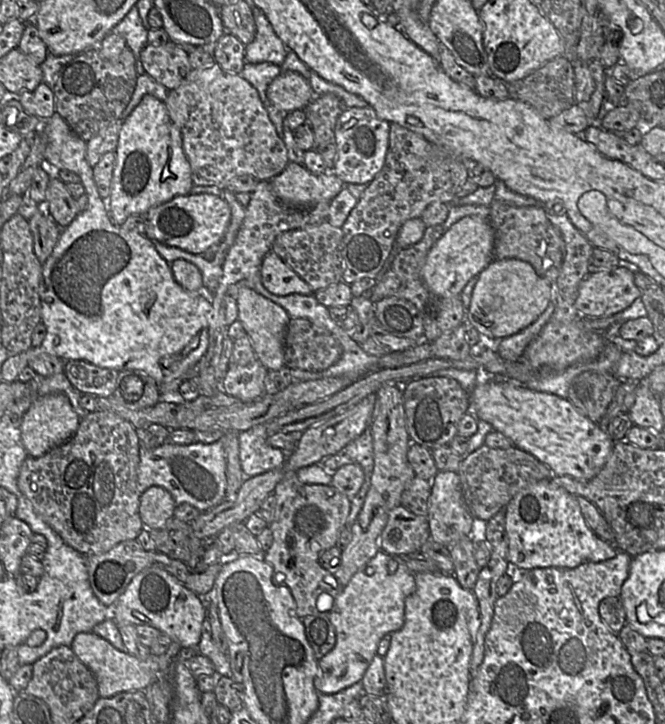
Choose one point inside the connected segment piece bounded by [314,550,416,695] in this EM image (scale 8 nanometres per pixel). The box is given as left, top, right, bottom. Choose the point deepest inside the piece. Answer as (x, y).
(372, 604)

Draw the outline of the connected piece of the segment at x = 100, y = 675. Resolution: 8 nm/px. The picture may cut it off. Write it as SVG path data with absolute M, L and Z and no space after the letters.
M92 632L77 634L70 648L78 659L93 672L97 680L100 698L110 698L124 692L145 691L151 683L161 677L158 656L152 655L147 660L140 660L119 651L110 642Z

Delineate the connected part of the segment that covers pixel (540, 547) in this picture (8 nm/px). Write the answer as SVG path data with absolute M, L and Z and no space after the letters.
M543 479L521 490L505 507L508 562L520 569L574 569L588 562L614 558L618 549L599 538L586 524L577 497Z

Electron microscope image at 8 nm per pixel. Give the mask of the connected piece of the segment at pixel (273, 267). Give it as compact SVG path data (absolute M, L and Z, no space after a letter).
M272 249L263 259L261 265L263 286L272 294L285 296L289 294L312 294L310 286L293 271Z

